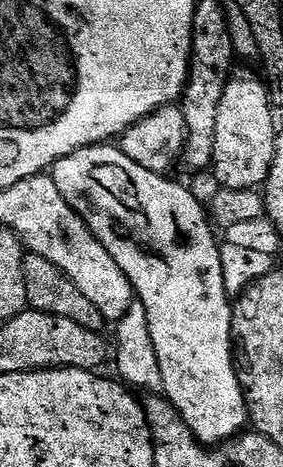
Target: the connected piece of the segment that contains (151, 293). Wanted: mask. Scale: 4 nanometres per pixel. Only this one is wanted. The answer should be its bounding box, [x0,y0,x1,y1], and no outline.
[52,144,248,448]

